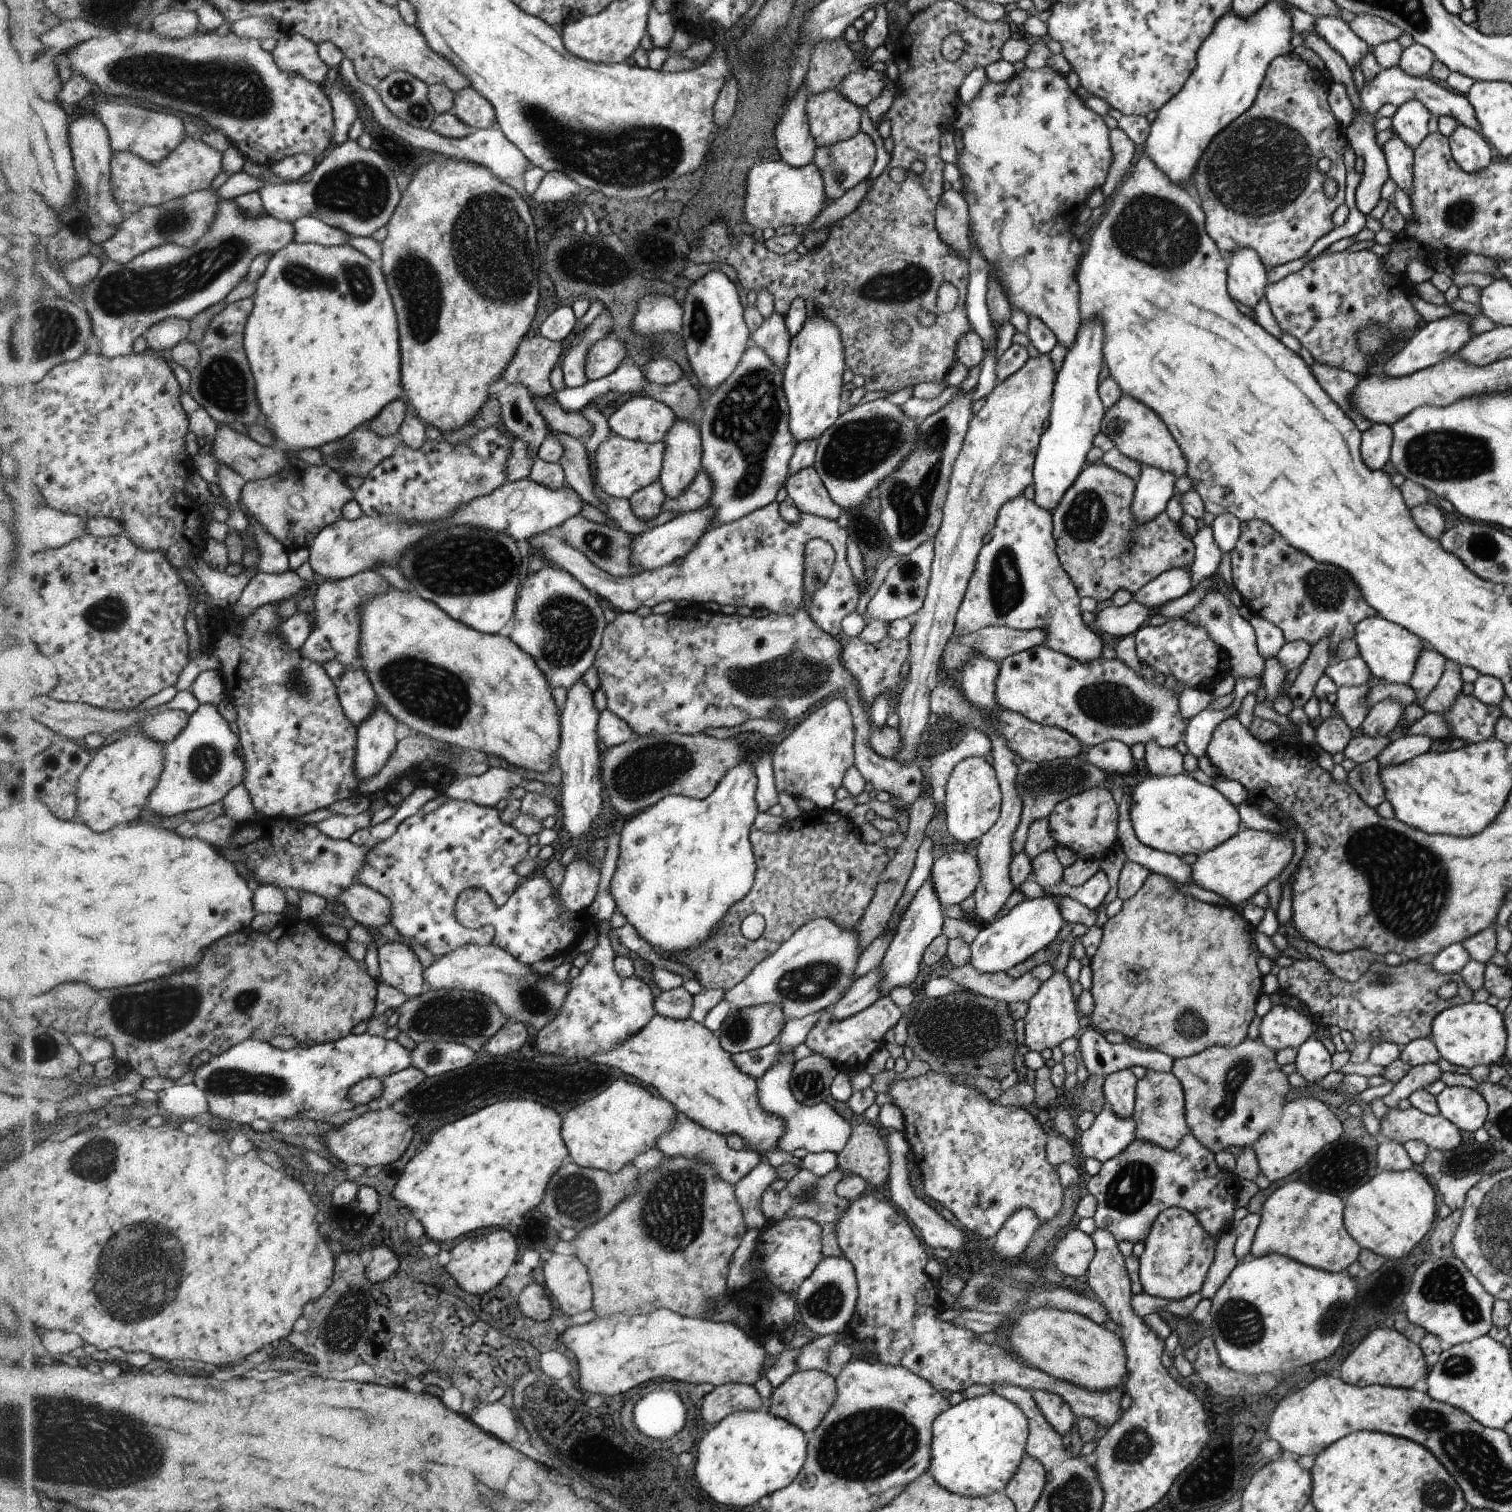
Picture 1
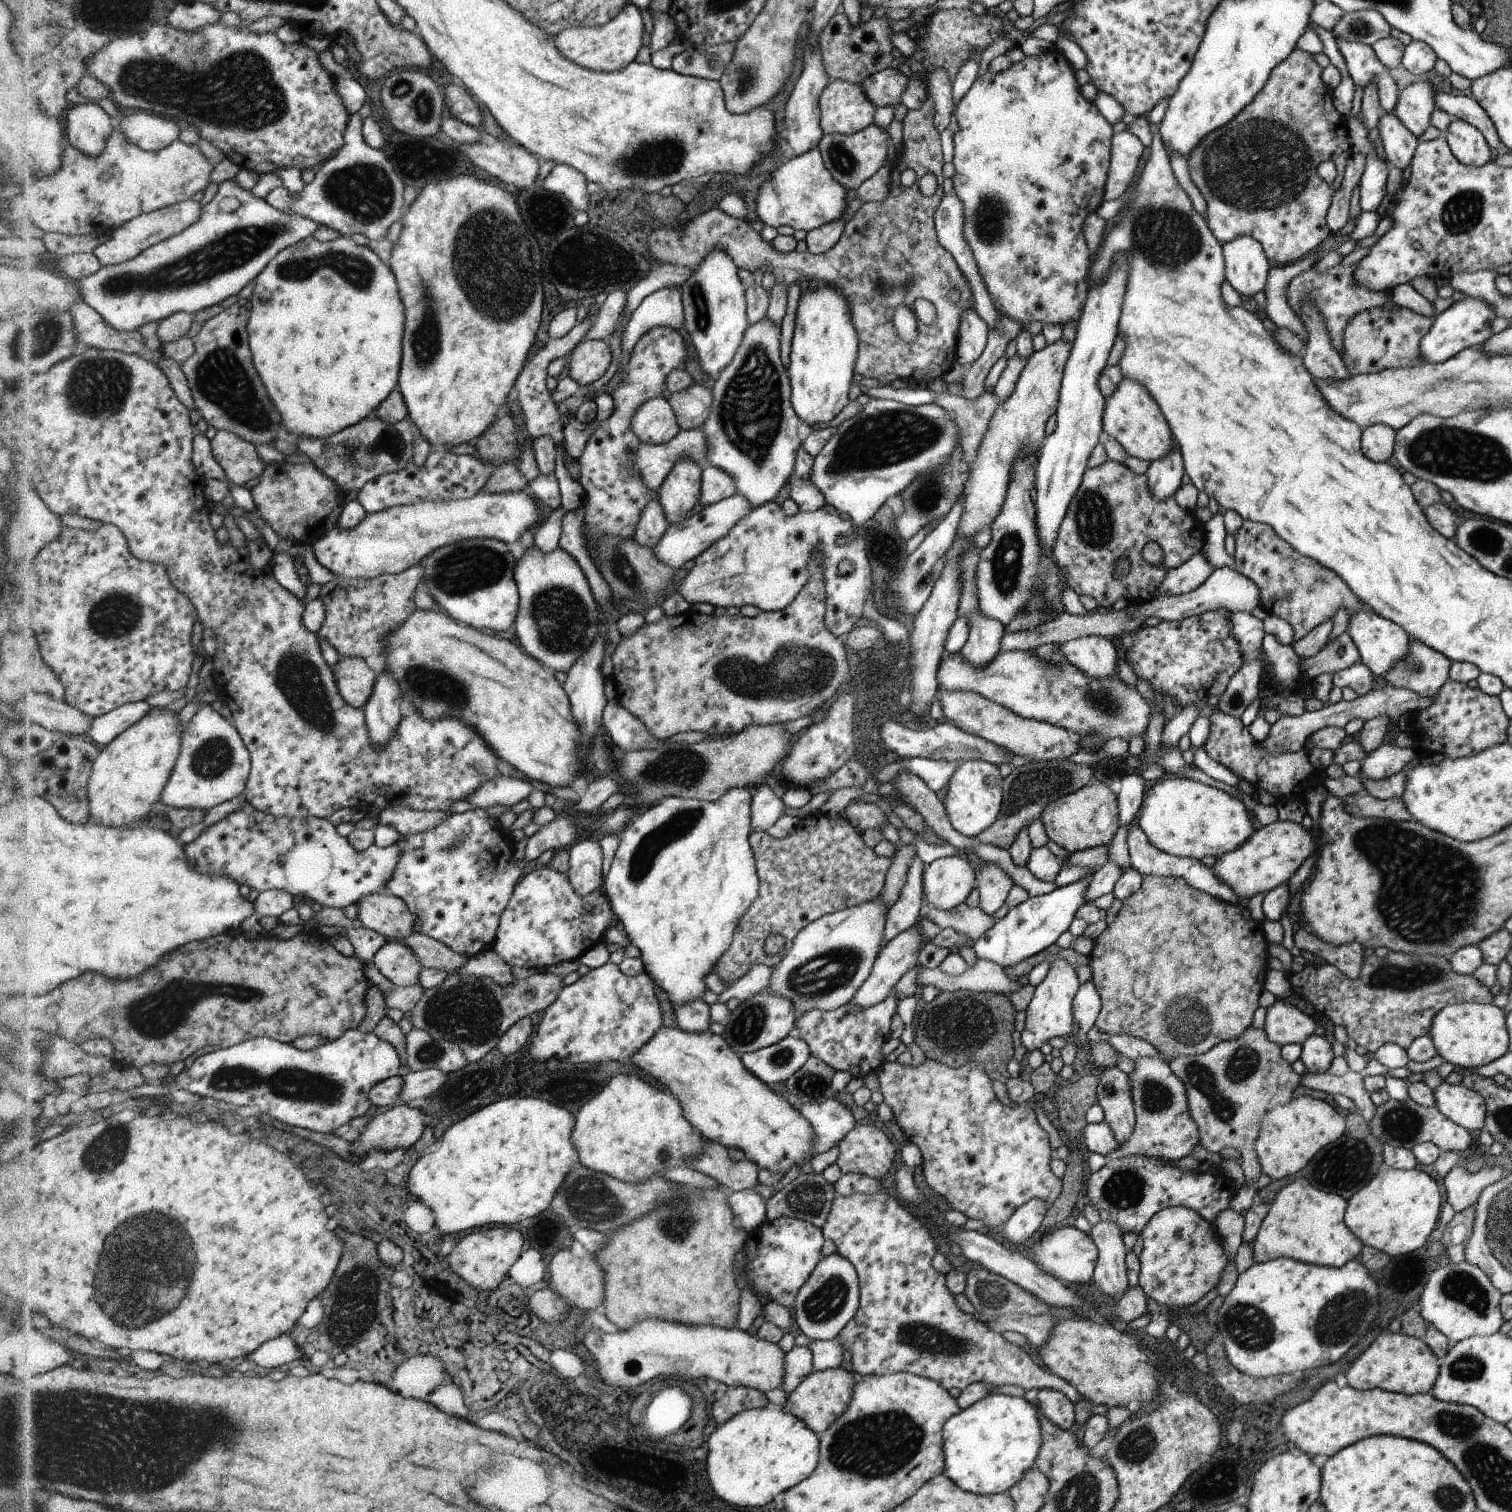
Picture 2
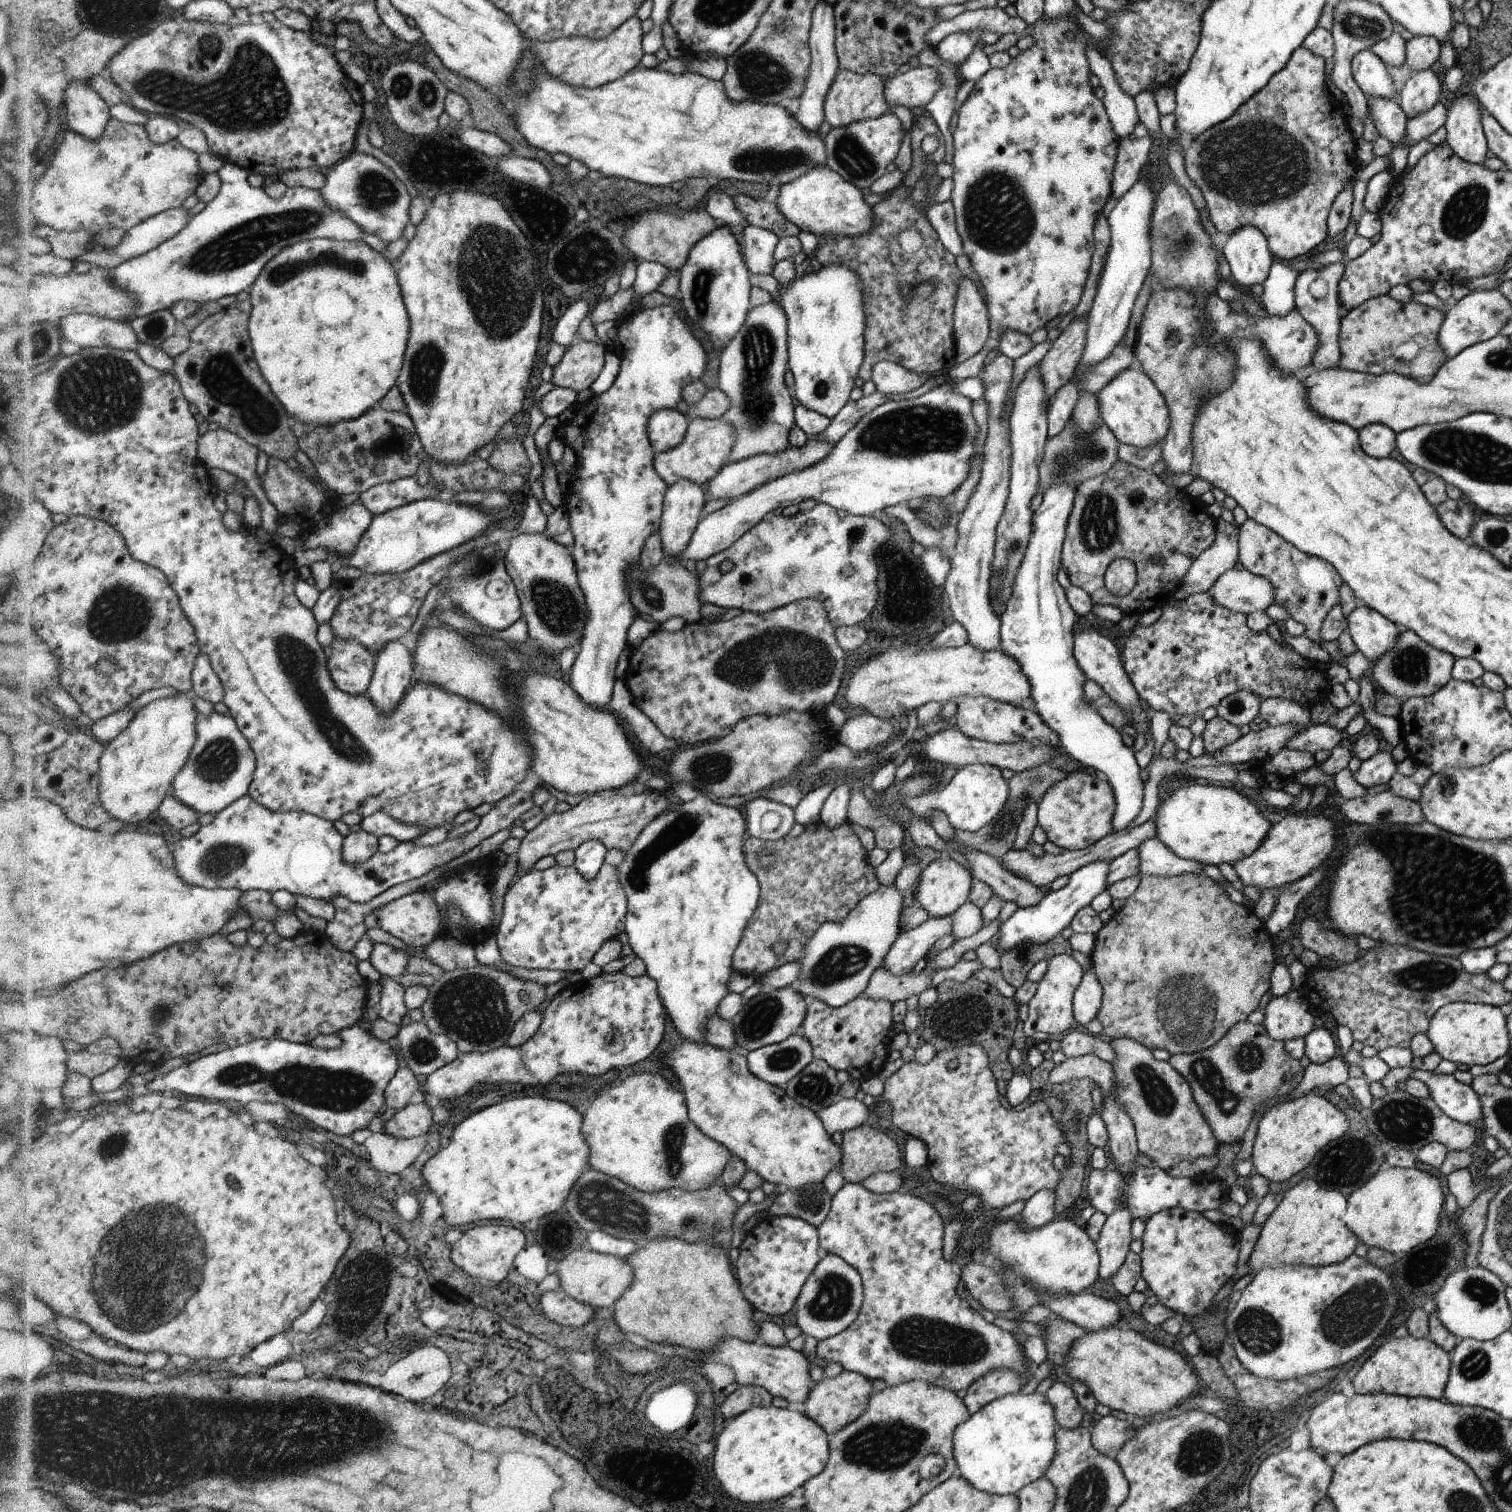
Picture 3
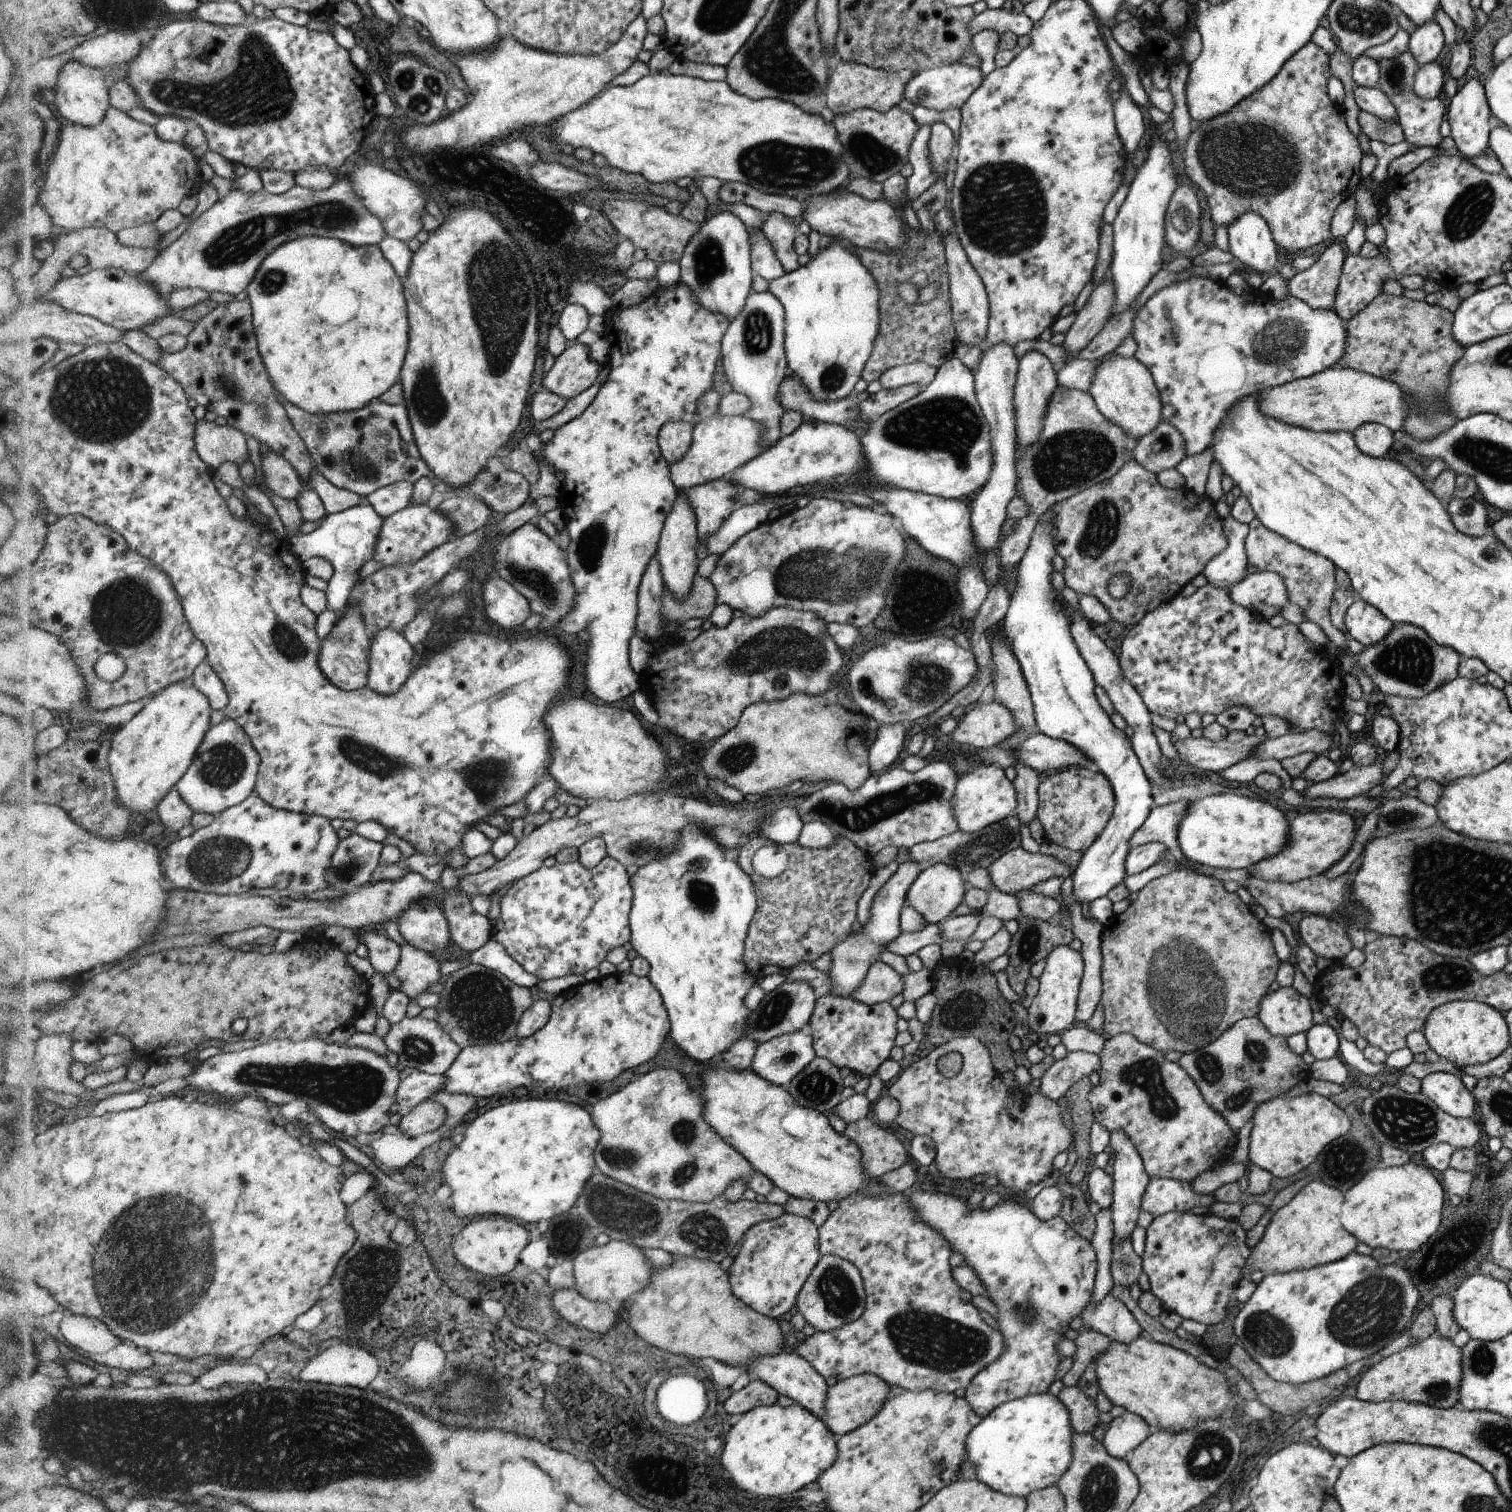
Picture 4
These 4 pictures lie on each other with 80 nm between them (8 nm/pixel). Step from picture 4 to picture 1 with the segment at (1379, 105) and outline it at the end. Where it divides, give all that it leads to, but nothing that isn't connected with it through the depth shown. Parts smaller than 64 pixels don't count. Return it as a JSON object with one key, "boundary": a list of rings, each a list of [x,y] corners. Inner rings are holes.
{"boundary":[[[1393,130],[1393,136],[1383,146],[1389,176],[1398,185],[1398,188],[1411,193],[1413,183],[1413,148],[1402,142],[1398,133]]]}

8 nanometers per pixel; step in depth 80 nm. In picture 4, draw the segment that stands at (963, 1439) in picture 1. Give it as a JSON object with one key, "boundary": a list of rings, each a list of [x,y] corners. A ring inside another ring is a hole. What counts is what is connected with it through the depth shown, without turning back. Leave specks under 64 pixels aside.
{"boundary":[[[1040,1393],[1010,1401],[984,1417],[980,1425],[967,1437],[967,1458],[977,1464],[977,1479],[1005,1495],[1025,1497],[1033,1491],[1041,1491],[1056,1485],[1067,1474],[1074,1458],[1073,1435],[1067,1406],[1055,1395]]]}

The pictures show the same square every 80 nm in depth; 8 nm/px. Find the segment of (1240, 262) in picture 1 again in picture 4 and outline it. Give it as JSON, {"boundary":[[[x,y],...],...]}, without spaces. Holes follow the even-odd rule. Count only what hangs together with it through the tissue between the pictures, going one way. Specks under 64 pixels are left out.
{"boundary":[[[1254,211],[1238,215],[1226,226],[1230,253],[1244,263],[1243,274],[1270,272],[1279,266],[1279,246],[1266,219]]]}

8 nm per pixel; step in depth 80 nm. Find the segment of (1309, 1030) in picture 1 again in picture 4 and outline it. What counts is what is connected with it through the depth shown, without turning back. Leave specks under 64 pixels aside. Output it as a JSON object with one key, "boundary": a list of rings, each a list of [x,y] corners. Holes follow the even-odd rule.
{"boundary":[[[1296,985],[1280,987],[1264,995],[1259,1002],[1257,1017],[1273,1034],[1288,1038],[1313,1027],[1310,999],[1296,991]]]}

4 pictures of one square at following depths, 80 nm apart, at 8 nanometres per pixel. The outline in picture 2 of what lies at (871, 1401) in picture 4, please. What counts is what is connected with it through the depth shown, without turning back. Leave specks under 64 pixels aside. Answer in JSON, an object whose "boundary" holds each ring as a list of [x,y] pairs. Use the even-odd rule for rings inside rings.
{"boundary":[[[836,1367],[835,1369],[824,1369],[810,1374],[802,1384],[799,1384],[788,1394],[784,1410],[794,1413],[808,1426],[812,1427],[818,1435],[821,1435],[847,1412],[853,1400],[854,1373],[849,1367]]]}

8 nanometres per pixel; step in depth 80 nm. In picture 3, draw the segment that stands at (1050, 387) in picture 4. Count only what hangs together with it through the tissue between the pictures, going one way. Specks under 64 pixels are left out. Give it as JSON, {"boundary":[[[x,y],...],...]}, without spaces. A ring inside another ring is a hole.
{"boundary":[[[1039,364],[1032,366],[1024,374],[1021,382],[1015,389],[1013,409],[1009,416],[1011,426],[1011,481],[1009,484],[1009,495],[1005,504],[1002,518],[997,526],[997,537],[995,544],[995,556],[993,560],[993,577],[991,578],[991,594],[995,586],[998,586],[996,574],[1006,572],[1004,588],[1000,596],[1002,601],[990,601],[994,614],[1003,615],[1005,606],[1013,594],[1015,576],[1024,562],[1025,550],[1028,549],[1029,538],[1033,532],[1033,513],[1030,512],[1030,501],[1037,493],[1040,486],[1039,468],[1041,458],[1044,457],[1045,441],[1047,440],[1048,412],[1050,410],[1049,400],[1046,398],[1045,384],[1039,375]]]}

